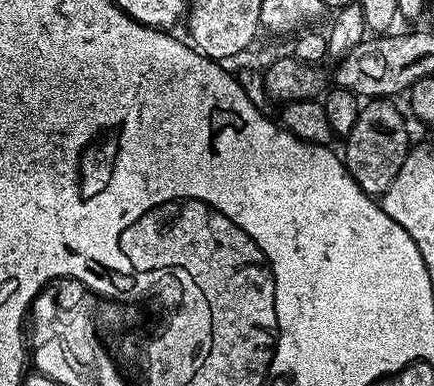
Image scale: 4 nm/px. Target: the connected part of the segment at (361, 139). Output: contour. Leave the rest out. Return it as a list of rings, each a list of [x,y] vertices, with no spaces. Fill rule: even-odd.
[[[390,99],[367,100],[359,108],[356,123],[344,139],[346,170],[358,186],[375,199],[381,198],[388,187],[392,187],[392,179],[400,175],[400,167],[404,167],[404,159],[412,148],[410,129],[394,104]]]

